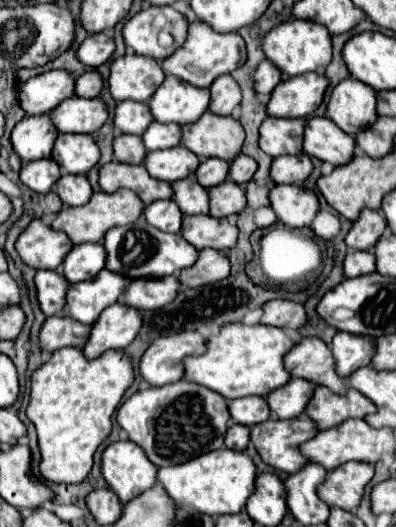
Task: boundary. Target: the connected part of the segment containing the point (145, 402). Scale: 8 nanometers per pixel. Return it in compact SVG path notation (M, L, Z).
M183 378L183 380L167 384L167 386L159 386L159 388L151 386L151 388L135 392L119 408L117 422L129 434L129 440L139 444L145 450L147 458L155 466L175 466L175 464L189 462L189 460L193 460L201 454L219 450L223 446L225 434L227 434L227 428L229 428L229 420L231 420L231 414L229 414L227 406L229 406L229 402L221 394Z

